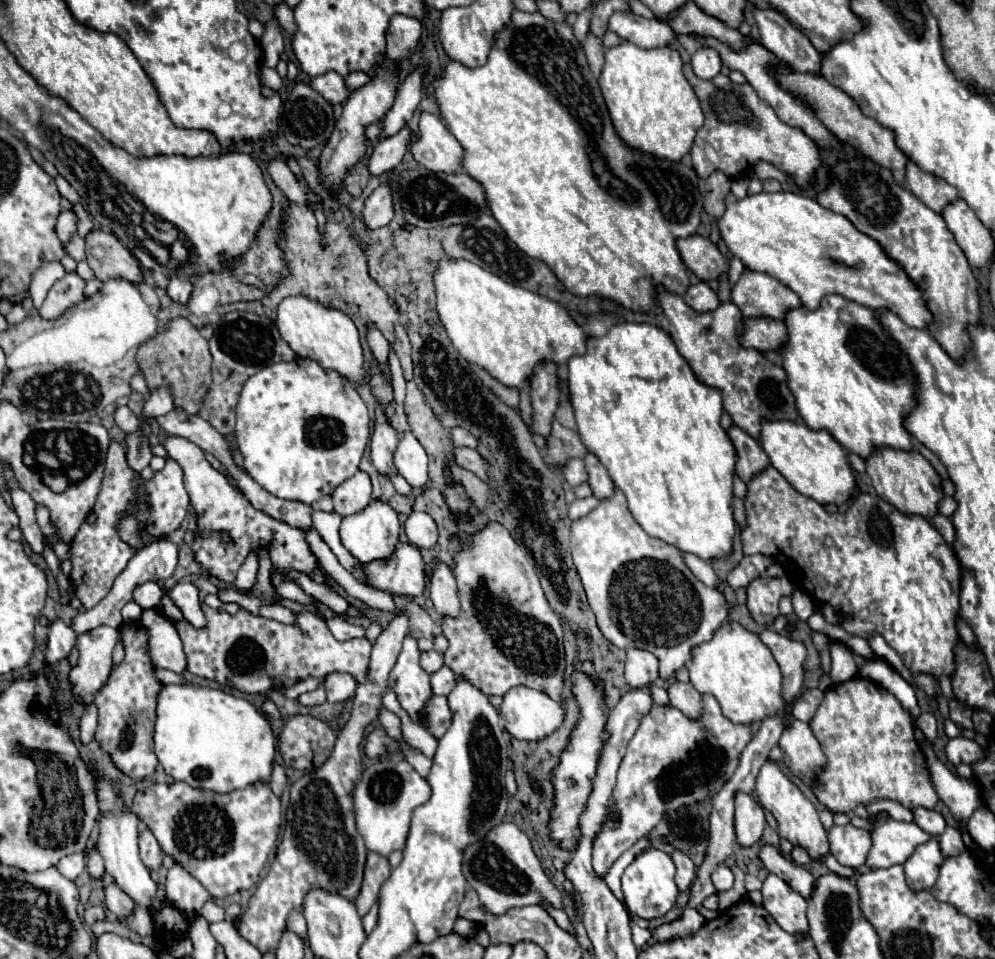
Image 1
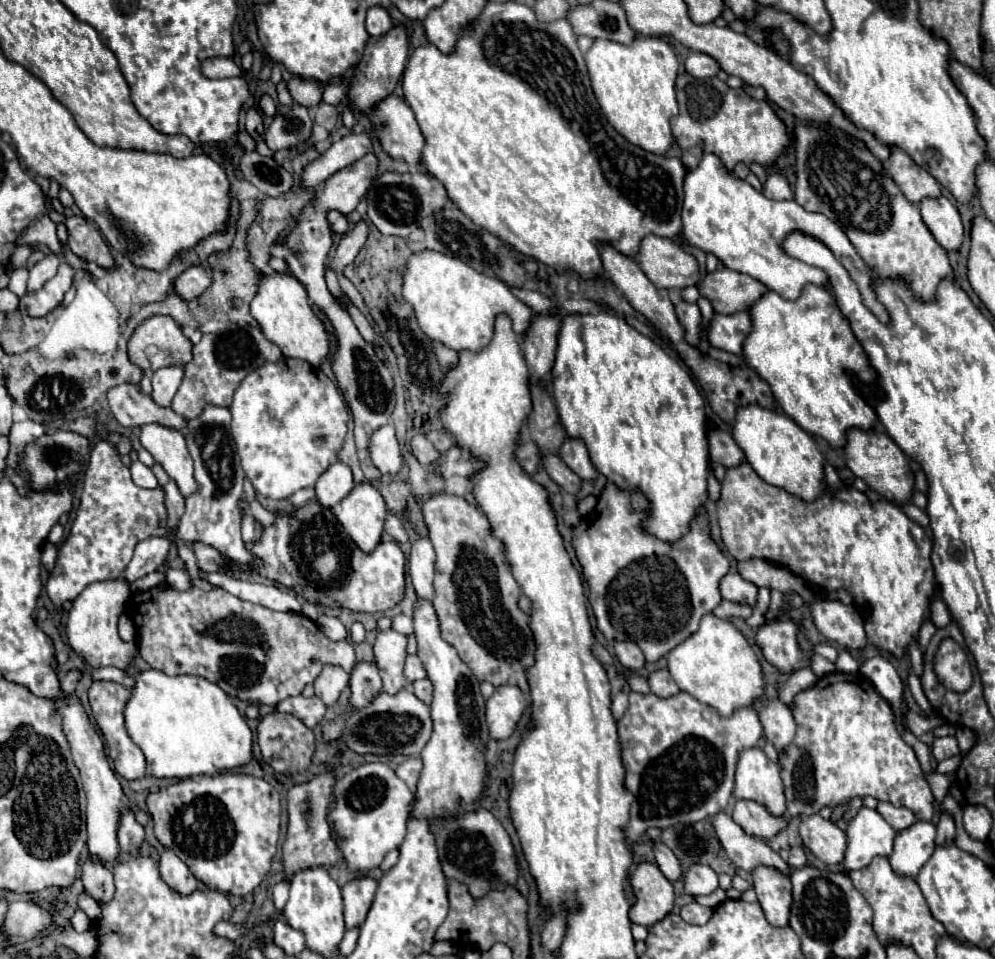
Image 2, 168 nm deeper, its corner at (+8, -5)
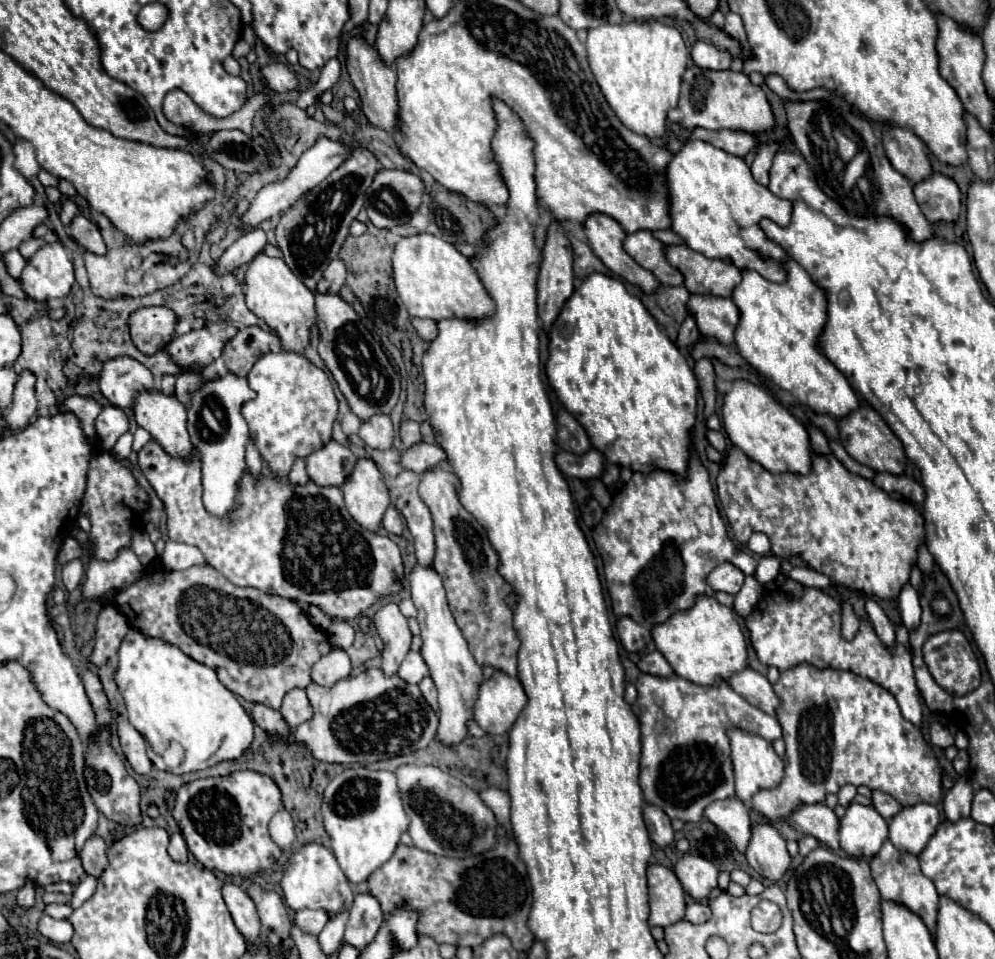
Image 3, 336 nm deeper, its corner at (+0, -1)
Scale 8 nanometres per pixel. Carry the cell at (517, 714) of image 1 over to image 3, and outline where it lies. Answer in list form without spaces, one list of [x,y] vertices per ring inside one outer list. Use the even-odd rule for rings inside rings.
[[[494,671],[494,675],[486,679],[478,689],[478,701],[474,701],[474,721],[492,737],[504,735],[514,725],[524,705],[526,705],[526,693],[522,689],[522,683],[516,677],[510,677],[502,671]]]

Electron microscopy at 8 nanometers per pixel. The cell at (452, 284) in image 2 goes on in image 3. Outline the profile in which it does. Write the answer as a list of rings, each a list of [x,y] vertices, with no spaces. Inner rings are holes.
[[[430,233],[400,237],[392,253],[394,283],[412,317],[422,319],[484,319],[494,315],[494,303],[482,287],[470,261],[456,247]]]

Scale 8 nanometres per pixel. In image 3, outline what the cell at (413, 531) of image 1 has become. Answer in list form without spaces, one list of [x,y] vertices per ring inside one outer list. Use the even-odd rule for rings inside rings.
[[[388,507],[382,517],[382,527],[392,535],[400,535],[404,531],[404,519],[394,507]]]

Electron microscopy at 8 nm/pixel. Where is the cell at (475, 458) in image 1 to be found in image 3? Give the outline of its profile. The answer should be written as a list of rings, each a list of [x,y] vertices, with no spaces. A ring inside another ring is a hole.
[[[402,421],[400,423],[400,439],[406,447],[420,443],[420,425],[416,421]]]

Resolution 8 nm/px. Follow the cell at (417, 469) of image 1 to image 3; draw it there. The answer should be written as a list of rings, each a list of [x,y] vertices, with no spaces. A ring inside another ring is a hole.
[[[374,415],[362,421],[358,435],[372,449],[390,449],[394,441],[394,427],[388,415]]]

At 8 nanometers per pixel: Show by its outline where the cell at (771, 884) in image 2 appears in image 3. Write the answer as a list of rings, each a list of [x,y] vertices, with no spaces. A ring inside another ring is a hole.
[[[768,821],[752,823],[752,837],[746,849],[746,859],[762,877],[770,881],[778,881],[790,865],[786,841]]]

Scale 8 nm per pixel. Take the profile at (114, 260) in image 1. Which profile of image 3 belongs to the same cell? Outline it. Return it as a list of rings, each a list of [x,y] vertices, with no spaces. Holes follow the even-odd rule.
[[[76,215],[70,223],[70,235],[86,251],[92,251],[96,255],[106,253],[106,245],[104,245],[104,239],[100,235],[100,229],[90,219],[86,219],[82,215]]]

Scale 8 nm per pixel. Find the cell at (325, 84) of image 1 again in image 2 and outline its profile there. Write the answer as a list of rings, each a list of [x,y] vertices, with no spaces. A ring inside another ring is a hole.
[[[294,77],[288,81],[288,91],[304,107],[318,107],[322,103],[322,87],[316,81]]]

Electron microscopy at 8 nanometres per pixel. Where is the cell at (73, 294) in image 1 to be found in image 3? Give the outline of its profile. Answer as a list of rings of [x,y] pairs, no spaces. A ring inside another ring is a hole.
[[[62,243],[44,245],[26,259],[26,267],[18,281],[24,293],[36,301],[64,299],[74,285],[72,257]]]

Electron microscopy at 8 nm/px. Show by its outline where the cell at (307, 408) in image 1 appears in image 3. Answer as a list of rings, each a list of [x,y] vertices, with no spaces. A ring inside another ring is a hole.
[[[292,351],[262,355],[248,373],[248,385],[256,391],[256,397],[242,407],[242,415],[262,459],[278,477],[286,477],[290,473],[296,457],[306,457],[332,439],[338,401],[330,377],[304,355]]]

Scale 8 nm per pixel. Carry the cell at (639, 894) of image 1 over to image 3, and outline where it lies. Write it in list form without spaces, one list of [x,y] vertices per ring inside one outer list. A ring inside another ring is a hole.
[[[662,865],[648,867],[648,905],[650,919],[648,923],[668,927],[684,919],[686,899],[682,885],[672,869]]]

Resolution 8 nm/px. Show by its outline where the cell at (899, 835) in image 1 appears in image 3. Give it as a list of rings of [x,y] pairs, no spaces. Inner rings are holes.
[[[850,803],[840,817],[840,847],[850,857],[874,857],[888,839],[888,821],[874,807]]]

